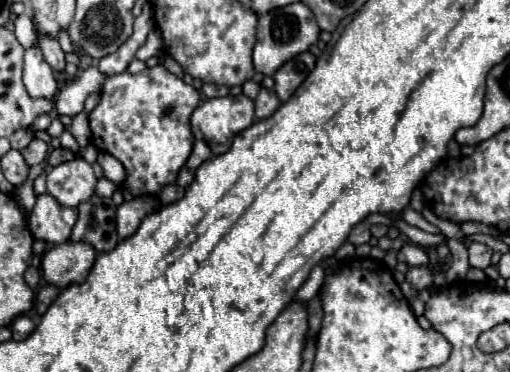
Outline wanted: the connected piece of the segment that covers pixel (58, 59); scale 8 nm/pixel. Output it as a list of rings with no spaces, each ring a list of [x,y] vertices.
[[[41,38],[41,40],[39,40],[39,46],[41,46],[41,50],[43,50],[43,56],[45,56],[47,64],[49,64],[55,72],[63,74],[67,62],[65,62],[65,52],[61,50],[59,42],[53,40],[53,38]]]

